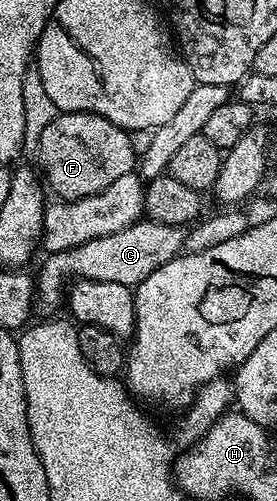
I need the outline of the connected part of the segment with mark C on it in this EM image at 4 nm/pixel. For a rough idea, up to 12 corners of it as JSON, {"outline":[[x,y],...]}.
{"outline":[[141,220],[48,254],[34,278],[61,305],[67,274],[139,286],[184,250],[185,231]]}

